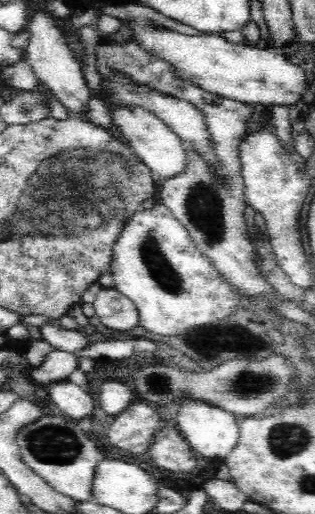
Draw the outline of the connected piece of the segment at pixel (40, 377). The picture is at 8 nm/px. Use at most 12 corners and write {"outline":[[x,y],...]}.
{"outline":[[54,349],[29,379],[35,386],[68,379],[78,369],[73,352]]}

